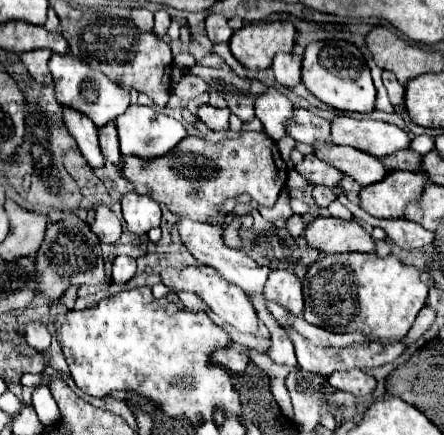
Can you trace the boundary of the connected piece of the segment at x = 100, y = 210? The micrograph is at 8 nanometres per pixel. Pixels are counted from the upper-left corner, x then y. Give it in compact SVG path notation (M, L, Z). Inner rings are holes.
M97 206L95 212L97 216L91 224L91 230L99 236L101 242L115 244L121 238L121 222L117 220L117 216L109 206Z

